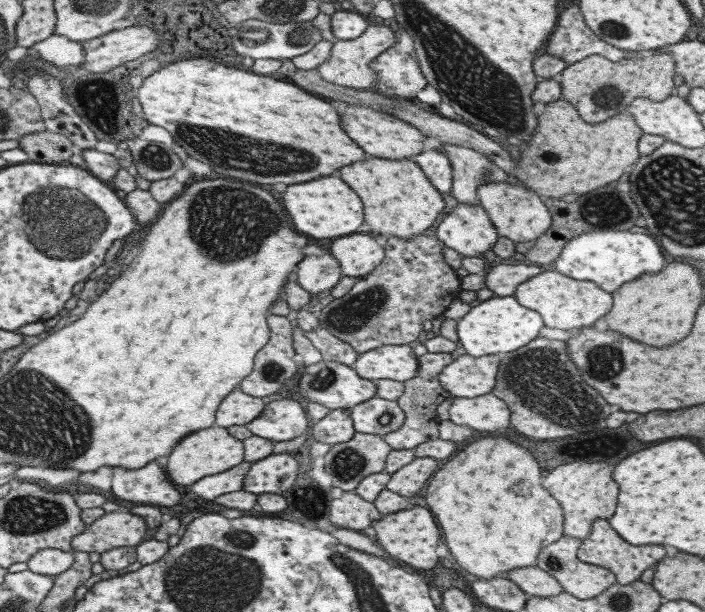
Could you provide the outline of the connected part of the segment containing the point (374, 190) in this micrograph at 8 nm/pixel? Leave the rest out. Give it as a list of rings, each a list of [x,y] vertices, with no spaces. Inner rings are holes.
[[[367,156],[361,162],[353,162],[349,166],[341,166],[339,178],[361,198],[363,202],[363,222],[369,226],[369,231],[377,235],[391,237],[401,237],[401,239],[411,239],[415,235],[421,234],[423,230],[431,226],[437,216],[442,215],[448,208],[446,199],[442,199],[441,194],[435,190],[423,171],[413,162],[407,159],[386,159]]]

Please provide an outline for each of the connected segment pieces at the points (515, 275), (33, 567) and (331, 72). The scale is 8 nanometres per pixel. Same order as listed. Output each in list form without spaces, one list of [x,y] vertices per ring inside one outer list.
[[[499,264],[492,266],[485,277],[485,288],[491,290],[495,297],[513,295],[515,287],[527,278],[535,276],[542,268],[533,264]]]
[[[42,549],[35,552],[27,561],[27,570],[37,575],[54,578],[69,569],[74,562],[71,552],[56,549]]]
[[[390,23],[369,24],[357,38],[351,40],[336,39],[332,43],[329,59],[316,70],[326,82],[361,91],[375,92],[378,77],[370,70],[370,63],[385,50],[393,47],[397,41],[397,30]]]

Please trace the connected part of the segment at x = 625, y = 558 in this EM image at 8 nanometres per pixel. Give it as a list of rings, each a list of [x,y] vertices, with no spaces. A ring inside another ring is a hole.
[[[601,518],[593,521],[589,535],[580,542],[580,546],[576,551],[576,558],[580,562],[593,566],[601,566],[603,569],[609,570],[615,576],[615,582],[622,585],[638,580],[641,572],[648,569],[653,562],[657,562],[663,556],[665,556],[665,550],[661,546],[631,546],[631,544],[623,542],[609,528],[609,524],[605,520],[601,520]]]

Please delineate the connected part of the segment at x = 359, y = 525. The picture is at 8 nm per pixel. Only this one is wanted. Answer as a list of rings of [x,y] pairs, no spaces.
[[[343,491],[339,498],[331,500],[329,522],[337,527],[361,531],[369,526],[371,520],[381,518],[373,506],[354,492]]]

